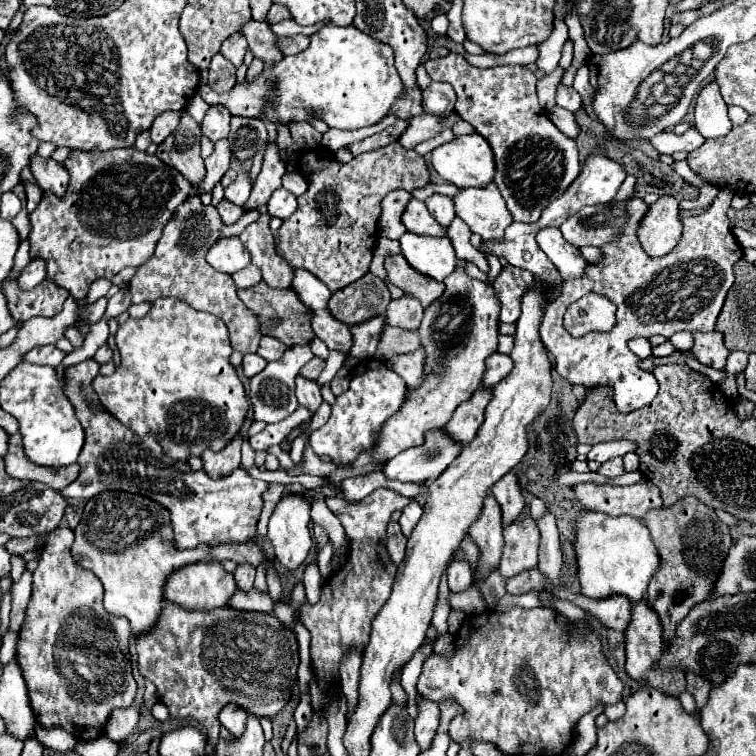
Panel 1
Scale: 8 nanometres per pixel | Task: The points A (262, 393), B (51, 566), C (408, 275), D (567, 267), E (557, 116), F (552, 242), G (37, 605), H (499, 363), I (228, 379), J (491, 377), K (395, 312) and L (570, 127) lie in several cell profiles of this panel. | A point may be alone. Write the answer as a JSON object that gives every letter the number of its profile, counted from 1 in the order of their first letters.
{"A":1,"B":2,"C":3,"D":4,"E":5,"F":4,"G":2,"H":6,"I":7,"J":6,"K":8,"L":5}

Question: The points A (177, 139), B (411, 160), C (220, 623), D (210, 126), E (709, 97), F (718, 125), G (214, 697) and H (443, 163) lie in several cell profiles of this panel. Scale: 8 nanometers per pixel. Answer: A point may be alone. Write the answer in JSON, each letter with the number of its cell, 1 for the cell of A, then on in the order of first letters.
{"A":1,"B":2,"C":3,"D":4,"E":5,"F":5,"G":3,"H":6}

